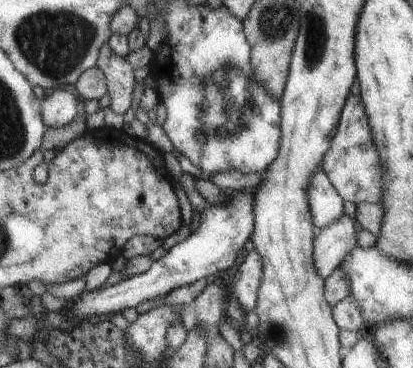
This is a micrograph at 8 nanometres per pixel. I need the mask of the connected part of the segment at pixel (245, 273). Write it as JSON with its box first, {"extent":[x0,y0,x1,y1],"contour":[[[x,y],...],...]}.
{"extent":[229,249,264,311],"contour":[[[255,249],[248,251],[239,270],[241,273],[237,274],[237,283],[229,289],[235,292],[244,311],[253,311],[259,300],[259,290],[264,272],[264,261],[261,255]]]}

